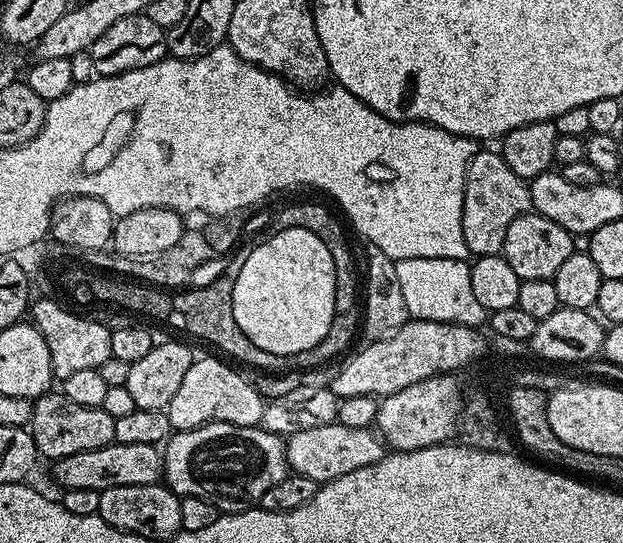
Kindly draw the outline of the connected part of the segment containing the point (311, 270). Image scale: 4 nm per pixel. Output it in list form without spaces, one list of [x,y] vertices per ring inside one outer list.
[[[286,226],[249,251],[244,263],[239,263],[232,289],[232,311],[234,320],[238,320],[238,328],[242,328],[250,344],[262,348],[262,352],[290,356],[314,348],[314,344],[330,332],[330,324],[336,315],[336,273],[330,248],[306,228]]]

